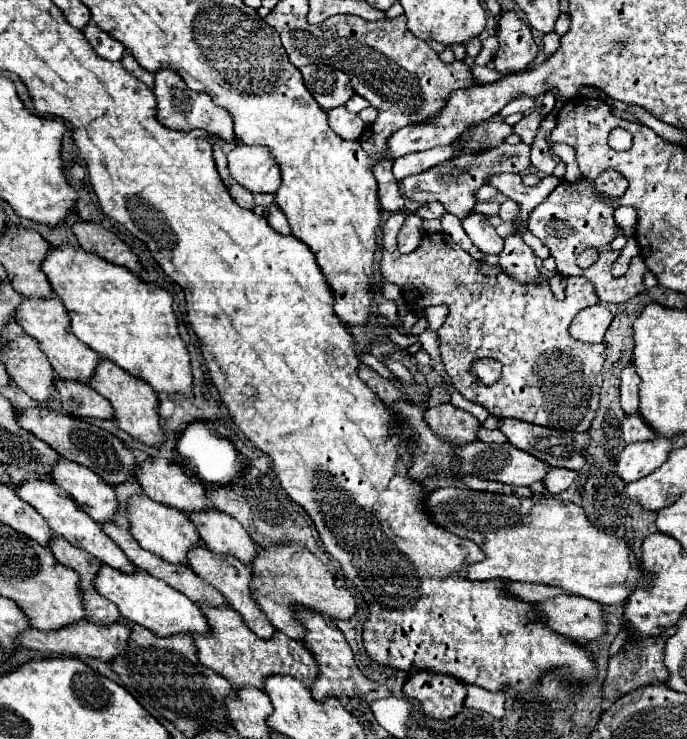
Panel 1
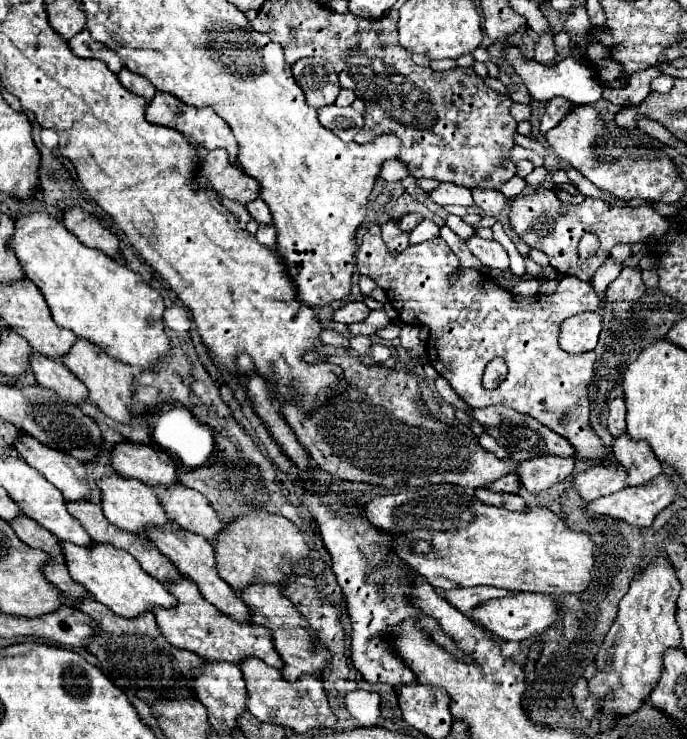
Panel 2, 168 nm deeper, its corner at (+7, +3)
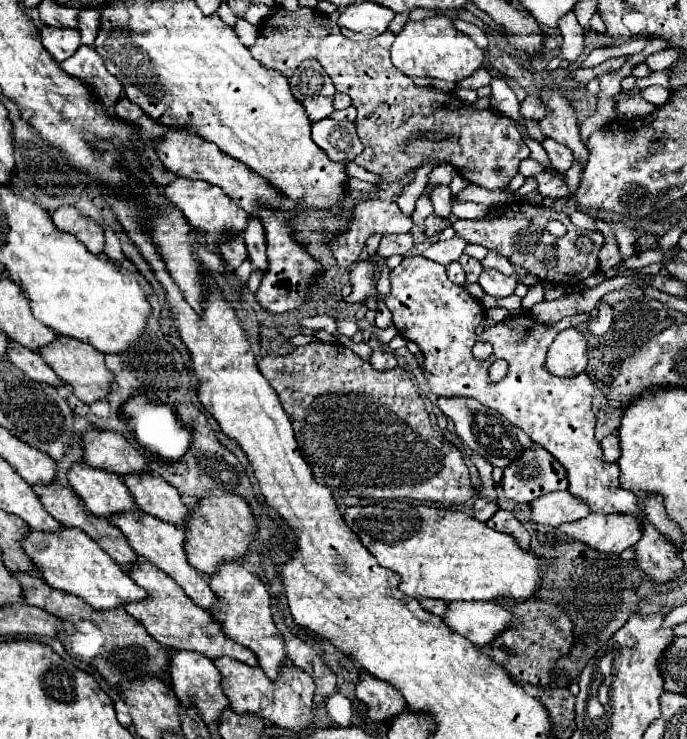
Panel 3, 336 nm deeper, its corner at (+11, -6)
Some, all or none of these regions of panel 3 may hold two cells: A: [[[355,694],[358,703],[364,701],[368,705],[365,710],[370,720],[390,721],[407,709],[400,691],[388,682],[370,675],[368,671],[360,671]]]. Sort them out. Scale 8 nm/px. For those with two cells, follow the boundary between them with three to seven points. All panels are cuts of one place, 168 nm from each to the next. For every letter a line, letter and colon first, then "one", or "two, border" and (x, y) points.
A: one

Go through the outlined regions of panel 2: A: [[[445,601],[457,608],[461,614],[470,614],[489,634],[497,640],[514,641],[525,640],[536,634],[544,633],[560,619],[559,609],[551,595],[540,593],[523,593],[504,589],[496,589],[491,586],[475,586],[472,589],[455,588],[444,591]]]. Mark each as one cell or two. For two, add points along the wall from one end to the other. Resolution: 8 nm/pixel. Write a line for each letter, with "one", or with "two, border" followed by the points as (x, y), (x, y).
A: two, border (516, 593), (484, 601), (469, 613)

